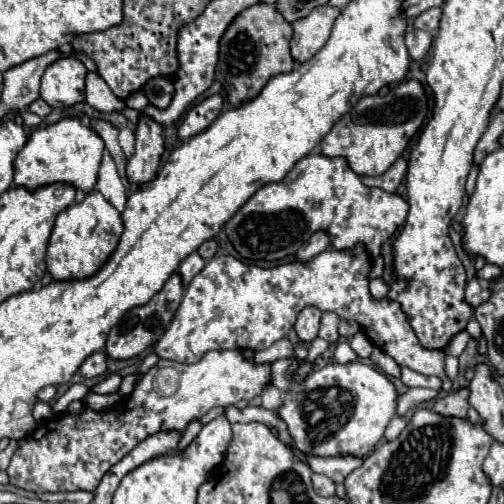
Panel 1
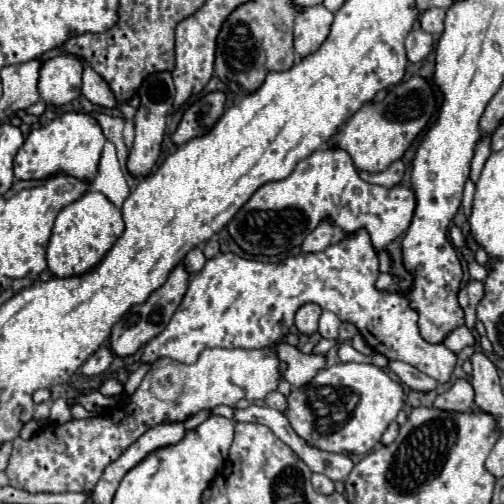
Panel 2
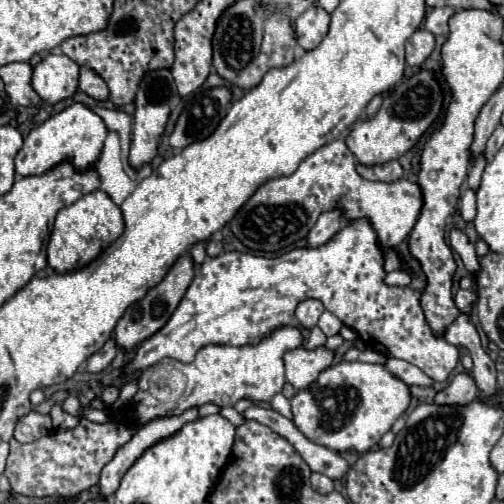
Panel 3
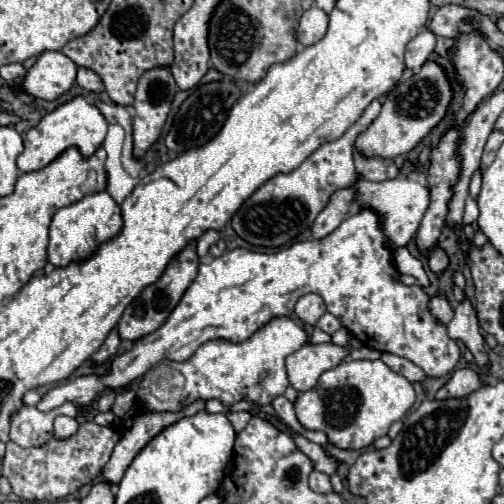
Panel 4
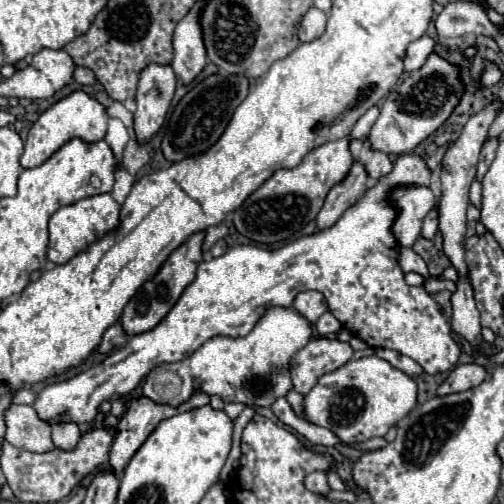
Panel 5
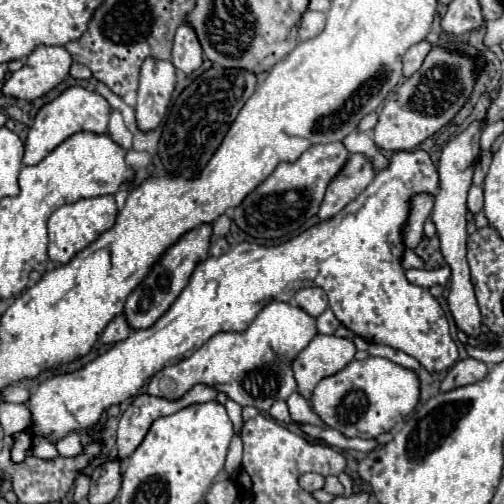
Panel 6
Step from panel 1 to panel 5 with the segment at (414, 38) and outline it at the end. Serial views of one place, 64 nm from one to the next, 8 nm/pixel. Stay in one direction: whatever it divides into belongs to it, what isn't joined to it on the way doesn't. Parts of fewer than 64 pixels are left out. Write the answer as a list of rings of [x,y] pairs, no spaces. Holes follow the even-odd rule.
[[[422,36],[422,38],[414,40],[414,42],[408,46],[408,50],[406,50],[404,70],[406,70],[406,72],[418,70],[418,68],[426,62],[428,54],[434,50],[434,44],[436,44],[436,42],[434,42],[430,36]]]

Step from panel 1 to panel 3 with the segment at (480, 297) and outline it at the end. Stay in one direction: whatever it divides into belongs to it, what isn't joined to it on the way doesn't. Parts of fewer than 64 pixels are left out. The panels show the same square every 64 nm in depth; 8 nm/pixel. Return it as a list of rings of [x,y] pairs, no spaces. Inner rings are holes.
[[[460,288],[460,290],[456,292],[456,296],[454,296],[454,302],[456,302],[456,306],[458,306],[462,312],[470,312],[474,300],[476,300],[476,296],[474,296],[472,290],[462,290],[462,288]]]

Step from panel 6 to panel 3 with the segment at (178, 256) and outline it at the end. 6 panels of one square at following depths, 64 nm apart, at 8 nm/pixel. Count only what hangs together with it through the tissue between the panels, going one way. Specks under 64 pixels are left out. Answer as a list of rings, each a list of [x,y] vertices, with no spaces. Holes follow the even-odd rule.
[[[184,254],[180,256],[174,266],[168,270],[168,274],[164,276],[164,280],[160,284],[156,284],[154,288],[150,288],[146,292],[146,296],[142,300],[138,300],[136,304],[132,304],[124,316],[118,320],[116,324],[116,330],[114,330],[114,340],[118,346],[130,350],[134,346],[138,346],[142,340],[146,340],[148,336],[156,334],[166,322],[168,322],[168,316],[172,316],[172,312],[176,310],[176,306],[180,304],[184,292],[188,290],[192,278],[194,278],[194,272],[196,272],[196,264],[192,260],[190,254]]]

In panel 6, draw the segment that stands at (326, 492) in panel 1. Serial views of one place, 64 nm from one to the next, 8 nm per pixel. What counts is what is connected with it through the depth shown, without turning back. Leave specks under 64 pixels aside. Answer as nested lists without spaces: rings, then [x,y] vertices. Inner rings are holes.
[[[302,474],[298,478],[298,482],[306,492],[314,492],[314,490],[320,490],[324,486],[324,476],[320,476],[320,474]]]

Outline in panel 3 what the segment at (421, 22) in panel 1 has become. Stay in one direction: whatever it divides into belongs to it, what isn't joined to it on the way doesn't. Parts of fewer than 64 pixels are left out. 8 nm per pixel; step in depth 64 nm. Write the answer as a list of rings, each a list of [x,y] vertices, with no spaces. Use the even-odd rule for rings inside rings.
[[[444,6],[444,8],[434,8],[428,16],[426,16],[426,20],[424,20],[424,28],[428,30],[428,32],[432,32],[434,36],[448,36],[448,32],[450,32],[450,28],[448,28],[448,20],[452,18],[456,14],[456,10],[454,8],[448,8],[448,6]]]

